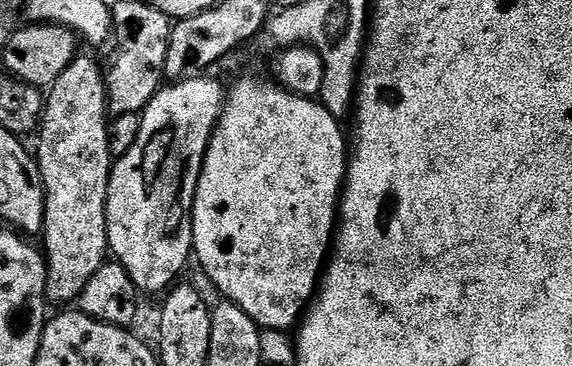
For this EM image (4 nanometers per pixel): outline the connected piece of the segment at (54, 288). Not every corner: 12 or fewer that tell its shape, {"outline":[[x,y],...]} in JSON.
{"outline":[[77,55],[47,89],[34,155],[53,305],[106,263],[110,113]]}

